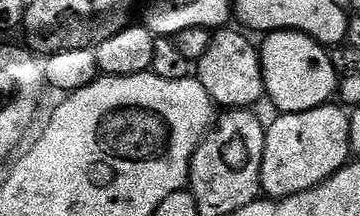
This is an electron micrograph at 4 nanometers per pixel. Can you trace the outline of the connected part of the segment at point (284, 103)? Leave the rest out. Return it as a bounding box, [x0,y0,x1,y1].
[260,30,340,114]

